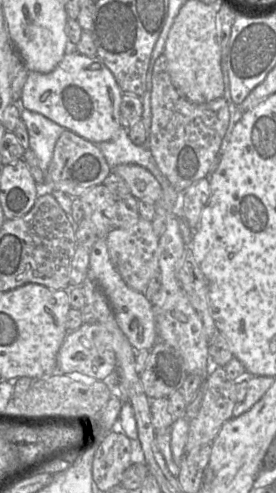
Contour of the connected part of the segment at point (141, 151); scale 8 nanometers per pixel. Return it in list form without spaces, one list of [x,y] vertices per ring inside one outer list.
[[[121,128],[111,140],[98,143],[98,147],[111,168],[120,164],[137,164],[146,168],[162,189],[171,185],[158,169],[148,146],[134,144],[127,129]]]

